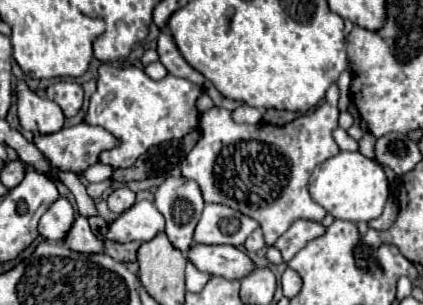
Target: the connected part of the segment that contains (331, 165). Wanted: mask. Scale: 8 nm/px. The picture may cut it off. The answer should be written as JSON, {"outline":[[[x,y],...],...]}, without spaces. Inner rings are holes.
{"outline":[[[340,152],[314,168],[308,192],[328,214],[348,222],[368,222],[382,214],[388,200],[388,180],[380,164],[360,152]]]}

